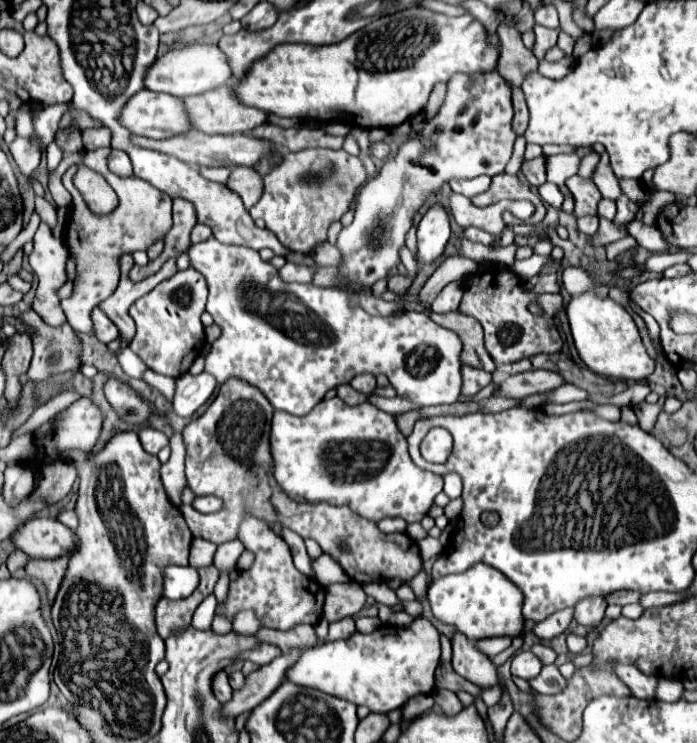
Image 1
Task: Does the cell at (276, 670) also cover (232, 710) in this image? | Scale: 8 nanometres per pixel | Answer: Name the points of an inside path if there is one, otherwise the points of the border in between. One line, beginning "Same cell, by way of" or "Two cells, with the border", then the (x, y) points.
Same cell, by way of (264, 690)

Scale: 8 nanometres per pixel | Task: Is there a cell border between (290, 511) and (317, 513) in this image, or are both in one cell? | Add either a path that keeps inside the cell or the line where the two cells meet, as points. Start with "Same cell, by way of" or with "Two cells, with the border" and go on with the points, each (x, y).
Same cell, by way of (315, 511)

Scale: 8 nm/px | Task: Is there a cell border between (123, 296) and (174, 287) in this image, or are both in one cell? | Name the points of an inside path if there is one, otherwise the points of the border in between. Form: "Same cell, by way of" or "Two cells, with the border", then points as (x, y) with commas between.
Two cells, with the border (135, 336), (136, 324), (133, 318), (129, 316), (129, 308), (141, 296), (144, 296), (147, 292), (152, 292), (161, 282), (174, 276), (178, 270)

